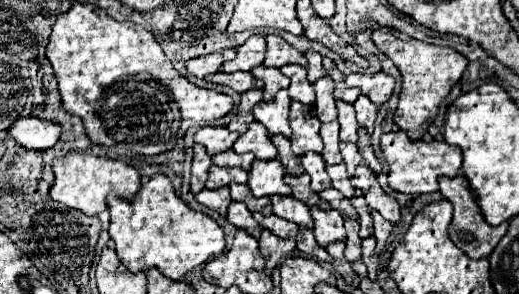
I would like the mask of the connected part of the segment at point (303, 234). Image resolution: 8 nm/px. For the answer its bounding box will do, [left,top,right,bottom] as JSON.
[296,227,328,261]

